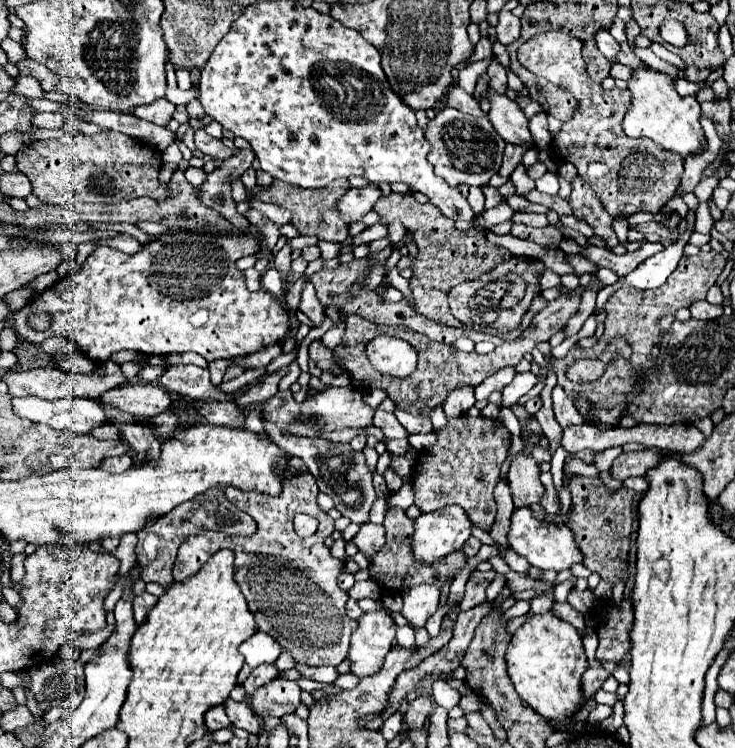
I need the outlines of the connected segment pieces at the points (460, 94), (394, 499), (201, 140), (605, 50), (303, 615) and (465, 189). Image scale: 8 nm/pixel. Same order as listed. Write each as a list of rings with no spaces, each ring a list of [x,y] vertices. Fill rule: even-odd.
[[[453,85],[453,89],[449,89],[449,93],[447,93],[447,105],[449,107],[455,107],[455,109],[459,109],[463,113],[469,113],[469,115],[477,115],[477,117],[485,115],[481,111],[481,107],[479,107],[479,101],[475,101],[459,85]]]
[[[403,483],[403,487],[397,491],[397,493],[393,493],[391,497],[389,497],[389,501],[387,501],[387,509],[389,507],[399,507],[399,509],[407,509],[407,507],[411,507],[413,505],[413,489],[411,489],[411,483]]]
[[[203,129],[195,131],[195,147],[215,159],[229,159],[231,157],[231,149],[225,147],[219,139],[213,139],[211,135],[207,135]]]
[[[599,29],[595,33],[595,43],[597,43],[597,49],[607,57],[607,59],[613,59],[617,53],[619,53],[619,43],[611,37],[609,31],[605,29]]]
[[[303,473],[293,479],[283,481],[283,493],[281,497],[267,497],[263,493],[239,493],[239,489],[225,489],[225,497],[241,511],[249,513],[253,521],[257,523],[257,531],[251,537],[245,539],[223,539],[223,535],[211,535],[211,531],[203,531],[203,535],[189,537],[181,547],[179,555],[173,567],[173,579],[185,581],[191,575],[195,575],[201,565],[219,549],[231,549],[235,553],[235,579],[249,603],[249,611],[255,615],[255,621],[259,625],[259,631],[271,635],[283,649],[287,649],[297,663],[303,665],[331,665],[337,667],[345,657],[349,649],[349,637],[357,629],[357,621],[349,619],[345,613],[345,603],[349,595],[339,589],[337,577],[341,573],[343,563],[329,555],[329,549],[325,547],[325,537],[333,533],[333,519],[319,509],[317,505],[317,483],[311,473]],[[295,513],[307,513],[315,519],[319,519],[319,529],[311,537],[299,537],[293,529],[293,517]]]
[[[459,185],[459,191],[467,197],[471,209],[473,209],[475,213],[483,213],[483,211],[485,211],[485,207],[483,207],[485,197],[483,197],[483,191],[481,191],[481,189],[475,189],[475,187],[471,187],[471,185]]]

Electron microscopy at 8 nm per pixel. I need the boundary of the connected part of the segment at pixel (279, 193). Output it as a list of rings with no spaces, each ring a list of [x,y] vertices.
[[[341,179],[341,189],[333,189],[333,187],[323,187],[323,189],[299,189],[293,187],[285,181],[273,181],[271,187],[255,187],[253,189],[253,197],[261,199],[265,203],[275,203],[281,205],[285,209],[289,209],[293,213],[293,225],[297,227],[297,231],[301,235],[313,235],[317,239],[323,241],[331,241],[331,243],[343,243],[347,239],[347,223],[343,221],[343,217],[339,217],[339,209],[335,205],[335,201],[345,195],[349,189],[349,181]]]

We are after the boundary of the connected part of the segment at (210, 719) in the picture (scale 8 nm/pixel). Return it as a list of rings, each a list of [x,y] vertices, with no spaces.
[[[215,705],[215,709],[209,709],[207,711],[207,717],[205,717],[205,727],[209,731],[217,731],[217,729],[223,729],[223,727],[229,727],[229,719],[223,711],[223,705]]]

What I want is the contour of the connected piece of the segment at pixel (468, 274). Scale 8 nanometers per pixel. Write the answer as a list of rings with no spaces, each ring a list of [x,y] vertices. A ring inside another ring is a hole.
[[[391,193],[387,197],[381,195],[373,209],[379,213],[381,219],[399,221],[413,233],[415,243],[419,247],[419,255],[417,257],[405,255],[397,263],[397,267],[413,269],[413,279],[411,279],[409,287],[415,295],[417,311],[437,323],[457,327],[457,319],[449,313],[449,305],[447,305],[447,293],[451,287],[455,287],[457,283],[461,283],[465,279],[473,279],[475,275],[491,271],[491,267],[499,265],[501,261],[511,257],[511,253],[507,249],[503,249],[501,245],[489,243],[481,231],[475,231],[475,229],[457,231],[453,227],[453,221],[443,217],[439,213],[439,209],[435,209],[431,203],[425,203],[425,205],[417,203],[413,195],[399,195],[399,193]],[[461,267],[471,267],[471,269],[461,271]]]

